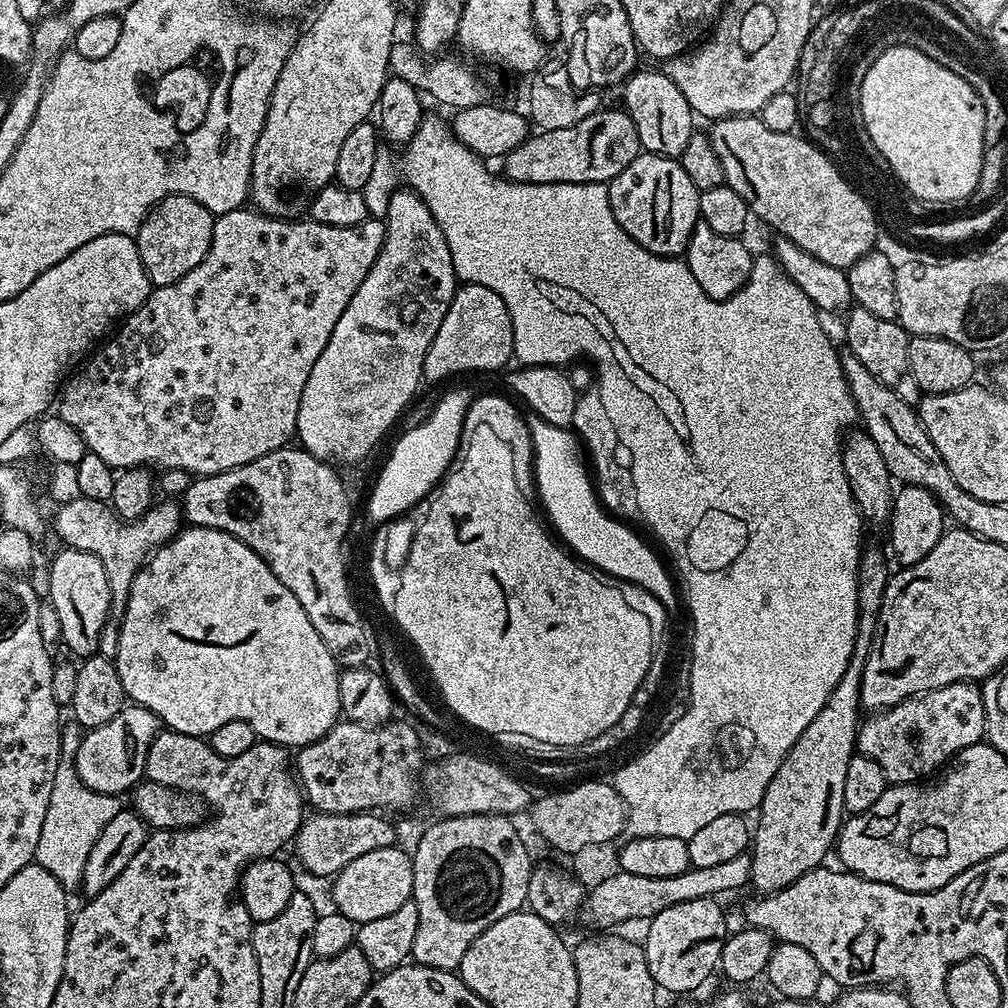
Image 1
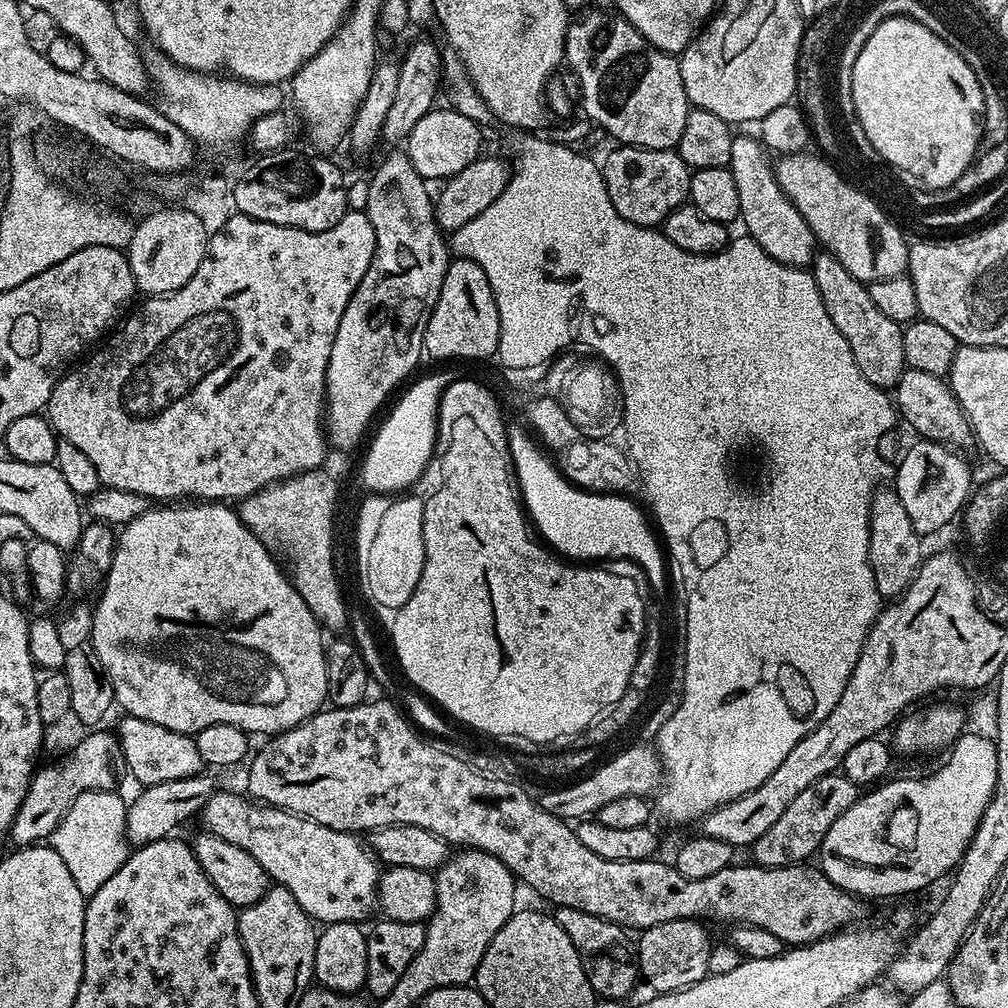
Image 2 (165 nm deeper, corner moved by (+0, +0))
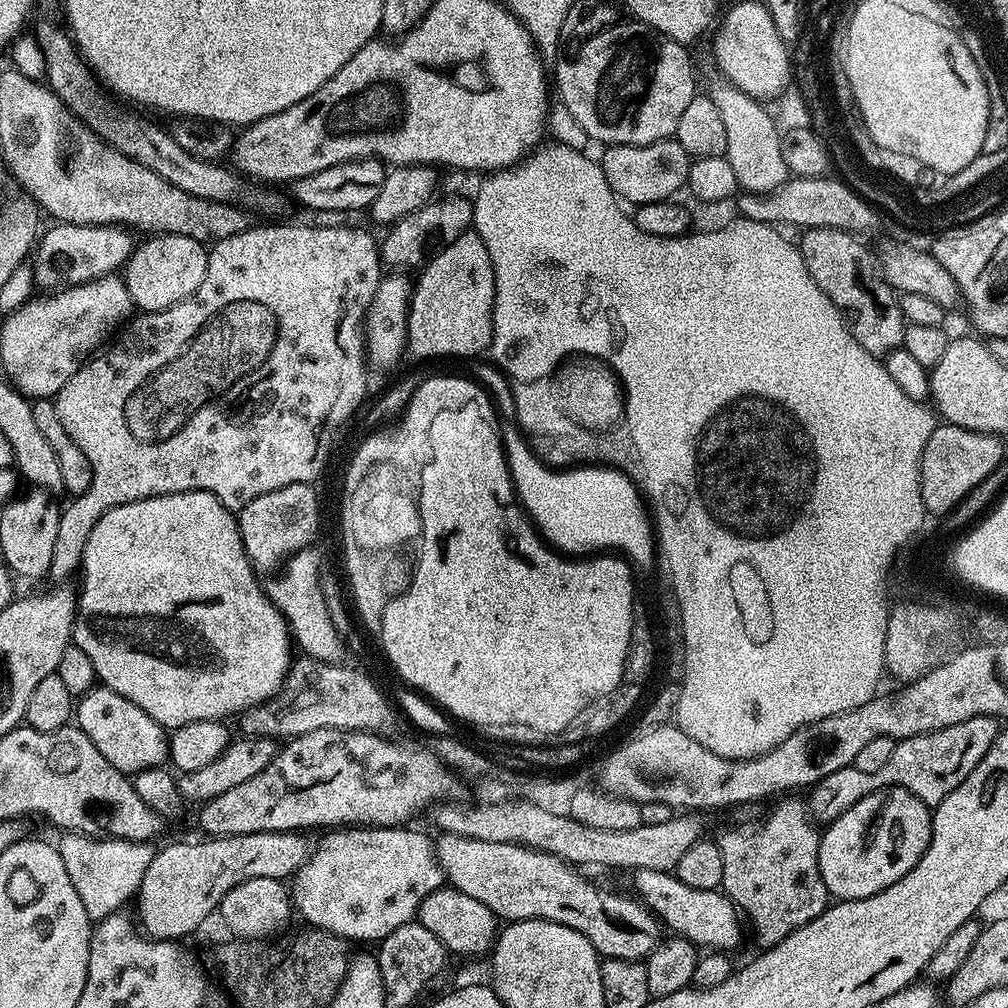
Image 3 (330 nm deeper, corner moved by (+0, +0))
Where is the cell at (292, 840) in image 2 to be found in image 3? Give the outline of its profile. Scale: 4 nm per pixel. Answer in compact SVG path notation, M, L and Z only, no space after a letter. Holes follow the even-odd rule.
M344 826L321 836L324 837L320 845L311 849L304 865L291 877L290 895L295 911L307 921L307 925L332 933L347 942L385 940L390 933L398 930L398 926L413 923L420 903L445 883L444 871L436 861L433 841L415 832L412 826Z

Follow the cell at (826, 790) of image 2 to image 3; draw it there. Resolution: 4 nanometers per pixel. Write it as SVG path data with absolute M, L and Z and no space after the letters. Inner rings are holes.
M975 715L963 722L955 723L942 730L911 736L897 740L894 754L886 761L886 766L866 774L857 768L843 768L826 774L819 784L807 793L806 803L813 821L827 826L838 819L854 802L877 792L879 788L904 788L914 794L923 804L935 806L946 798L946 794L963 782L974 766L985 756L1000 729L999 721L993 716Z

